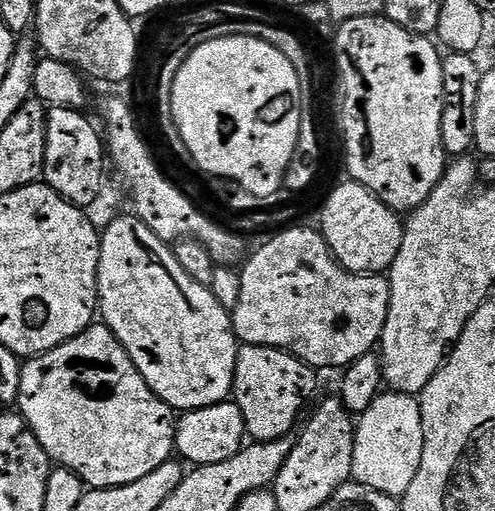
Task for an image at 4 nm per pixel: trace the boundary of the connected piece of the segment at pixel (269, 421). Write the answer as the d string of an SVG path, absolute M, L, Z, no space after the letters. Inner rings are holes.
M242 344L237 351L231 397L243 415L246 434L253 441L274 441L290 436L292 429L298 428L297 416L306 412L305 404L317 385L316 376L313 366L283 349Z

